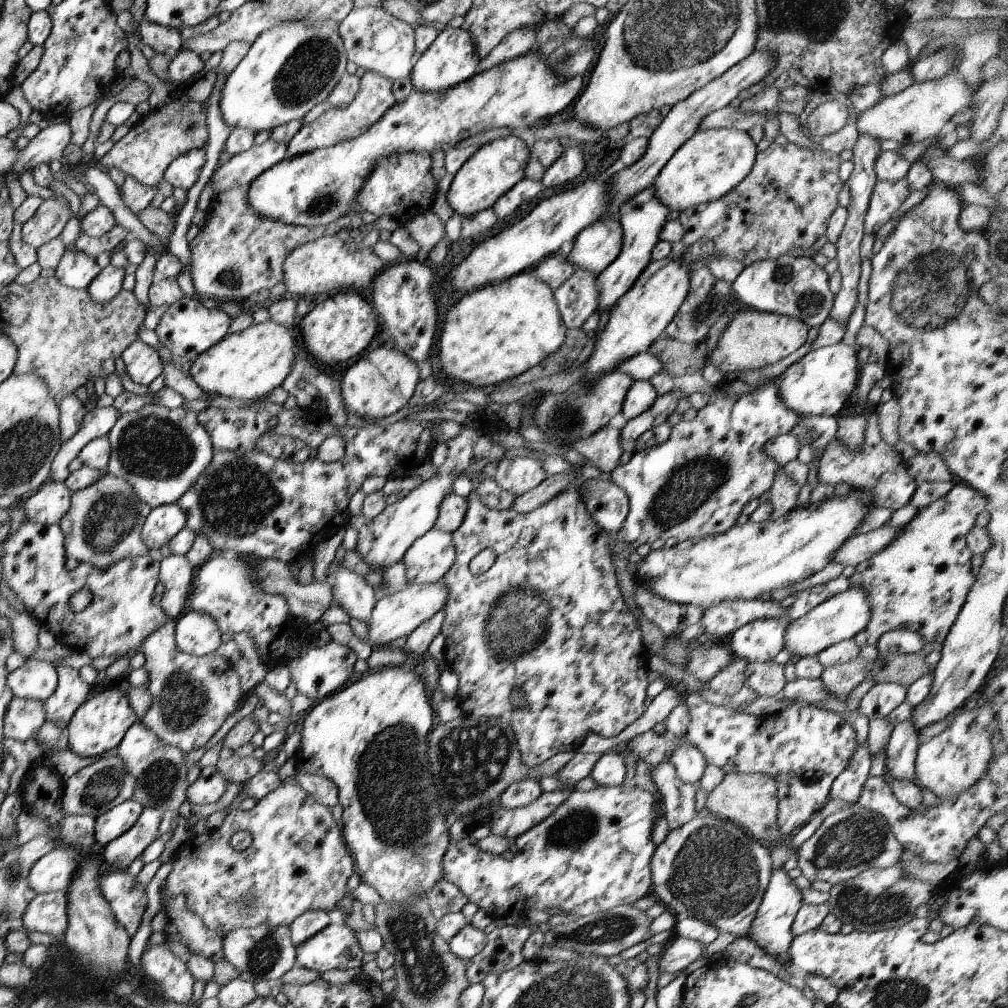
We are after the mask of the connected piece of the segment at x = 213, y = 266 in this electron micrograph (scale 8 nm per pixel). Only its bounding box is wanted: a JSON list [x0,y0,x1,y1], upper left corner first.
[188,185,353,302]

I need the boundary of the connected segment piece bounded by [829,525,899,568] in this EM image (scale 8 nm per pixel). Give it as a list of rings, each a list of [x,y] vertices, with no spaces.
[[[881,525],[866,534],[853,534],[839,548],[835,548],[835,554],[829,562],[841,564],[843,568],[865,562],[869,556],[889,546],[889,542],[897,536],[897,532],[899,527]]]

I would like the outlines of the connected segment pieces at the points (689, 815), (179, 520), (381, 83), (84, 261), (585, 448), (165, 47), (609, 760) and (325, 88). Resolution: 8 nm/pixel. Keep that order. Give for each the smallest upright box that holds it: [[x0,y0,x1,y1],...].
[[648,762,696,830],[140,503,186,552],[285,70,395,158],[54,250,100,290],[571,426,622,476],[138,18,181,57],[588,750,625,786],[218,22,346,134]]

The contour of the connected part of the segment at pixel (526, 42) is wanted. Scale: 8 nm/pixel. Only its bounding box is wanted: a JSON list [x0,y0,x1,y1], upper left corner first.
[477,26,536,72]

